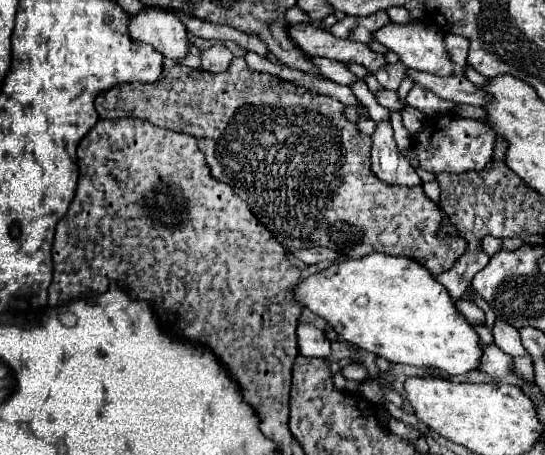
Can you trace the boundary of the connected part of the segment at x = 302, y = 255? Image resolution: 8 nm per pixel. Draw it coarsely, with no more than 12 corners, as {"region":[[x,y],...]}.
{"region":[[325,247],[287,249],[305,265],[335,261],[337,255]]}

